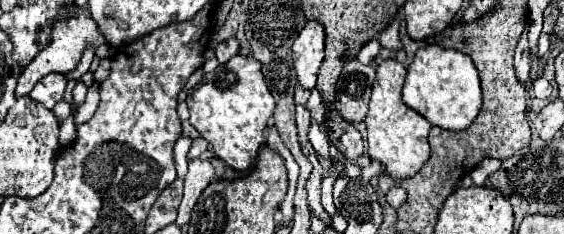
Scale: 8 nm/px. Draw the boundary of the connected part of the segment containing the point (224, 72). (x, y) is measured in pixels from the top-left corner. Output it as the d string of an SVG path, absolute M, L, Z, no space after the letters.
M234 55L228 63L204 75L200 87L192 93L188 111L190 125L210 143L216 157L224 159L236 171L246 171L254 165L258 149L264 143L264 129L274 111L274 97L268 91L260 63L252 57Z

